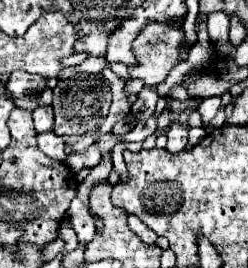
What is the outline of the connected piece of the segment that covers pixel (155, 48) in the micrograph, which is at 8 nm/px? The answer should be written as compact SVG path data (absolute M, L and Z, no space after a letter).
M146 23L138 37L132 41L132 53L136 57L138 67L128 67L130 77L140 77L152 87L164 83L170 69L176 67L176 63L180 61L180 49L176 49L176 45L182 39L184 31L174 23Z

